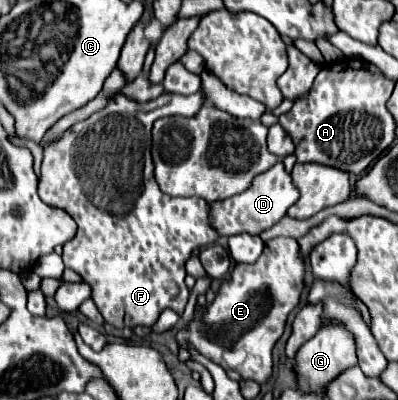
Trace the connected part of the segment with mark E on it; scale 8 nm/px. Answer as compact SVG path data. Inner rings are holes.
M294 238L268 240L254 264L236 264L232 268L214 302L204 306L206 314L202 318L192 316L190 324L174 334L178 348L194 348L224 370L236 370L244 380L264 384L272 374L272 348L284 332L288 314L300 300L302 276L304 260L298 256L298 242Z

